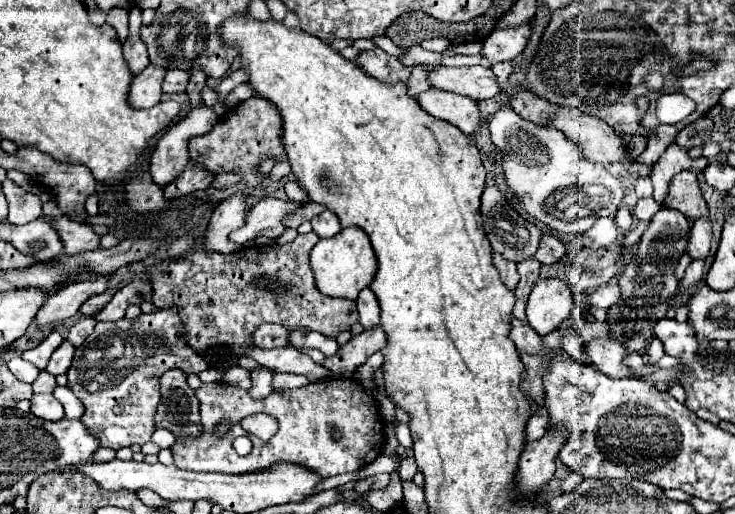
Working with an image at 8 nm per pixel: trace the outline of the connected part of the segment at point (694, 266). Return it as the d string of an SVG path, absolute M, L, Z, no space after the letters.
M692 260L692 264L690 264L690 266L686 268L686 272L684 272L684 278L680 280L682 290L694 286L694 284L702 278L702 268L704 268L704 262L702 262L702 260Z

